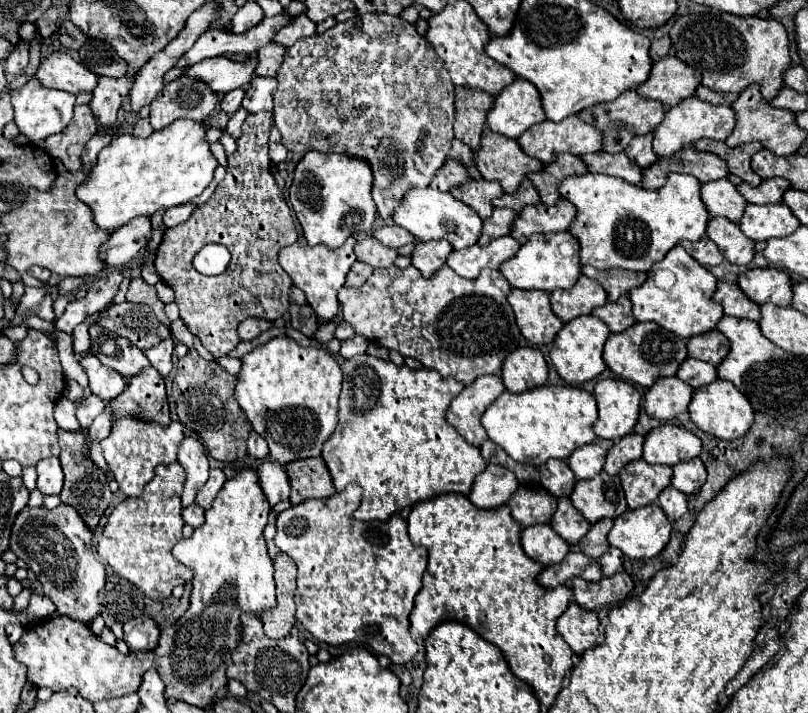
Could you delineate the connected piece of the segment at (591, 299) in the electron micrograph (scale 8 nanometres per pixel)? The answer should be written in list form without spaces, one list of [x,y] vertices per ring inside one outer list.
[[[581,276],[571,290],[551,292],[551,308],[563,320],[569,322],[581,314],[591,314],[593,308],[607,302],[607,292],[599,282]]]

